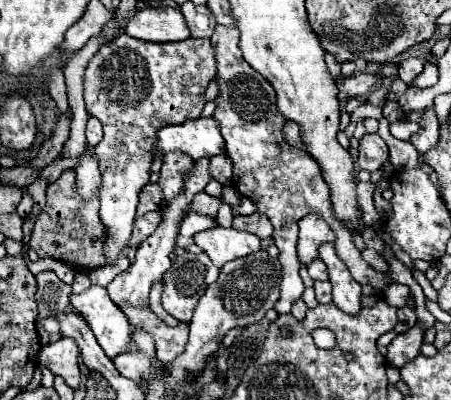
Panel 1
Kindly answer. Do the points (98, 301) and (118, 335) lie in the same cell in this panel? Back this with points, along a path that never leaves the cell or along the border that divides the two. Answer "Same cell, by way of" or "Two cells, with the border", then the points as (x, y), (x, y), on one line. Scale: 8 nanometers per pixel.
Same cell, by way of (105, 319)

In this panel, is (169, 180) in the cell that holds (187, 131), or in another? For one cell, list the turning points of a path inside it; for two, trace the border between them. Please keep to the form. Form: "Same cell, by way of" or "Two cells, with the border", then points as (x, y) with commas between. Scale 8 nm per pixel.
Two cells, with the border (162, 157), (163, 155), (172, 153), (173, 151), (177, 151), (177, 153), (187, 154), (190, 158), (193, 158), (195, 161)

